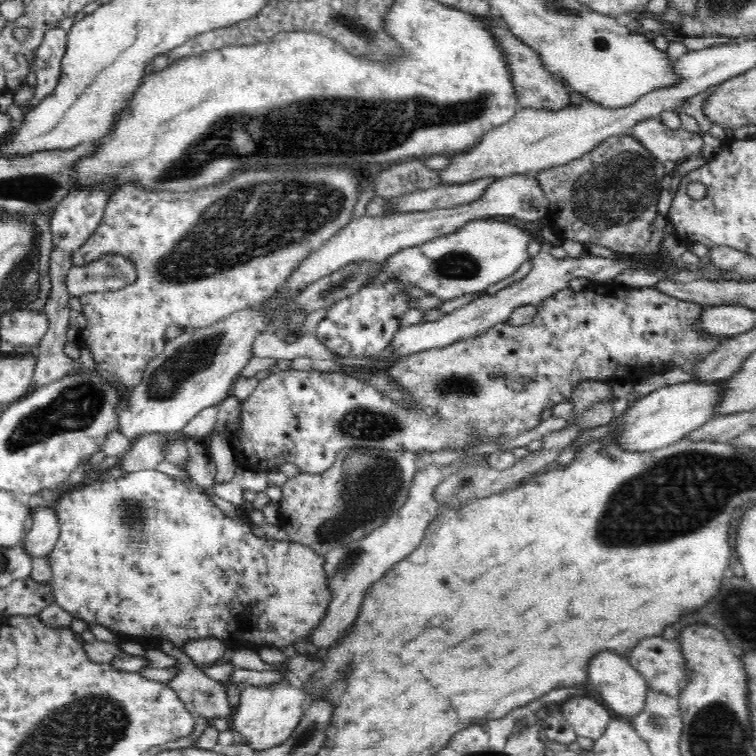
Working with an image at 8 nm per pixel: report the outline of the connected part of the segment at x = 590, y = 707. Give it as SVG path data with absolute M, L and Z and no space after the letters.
M574 695L557 706L577 736L593 741L604 734L608 722L613 718L611 711L584 695Z

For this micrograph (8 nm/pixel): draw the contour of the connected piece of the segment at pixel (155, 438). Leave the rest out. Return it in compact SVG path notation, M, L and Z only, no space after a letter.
M181 432L168 434L144 434L132 441L130 451L120 456L116 468L128 473L157 470L165 460L165 447L171 441L185 443L188 439Z

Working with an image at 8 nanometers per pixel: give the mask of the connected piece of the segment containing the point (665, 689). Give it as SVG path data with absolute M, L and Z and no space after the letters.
M646 638L636 648L632 648L626 656L628 662L645 678L649 688L668 696L680 696L688 673L684 671L684 655L680 655L680 641L666 638Z

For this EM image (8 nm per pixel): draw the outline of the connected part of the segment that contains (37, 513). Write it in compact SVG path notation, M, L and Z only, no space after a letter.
M43 505L33 511L32 527L24 536L24 549L28 551L30 558L46 557L58 537L58 522L56 522L56 511L51 505Z

